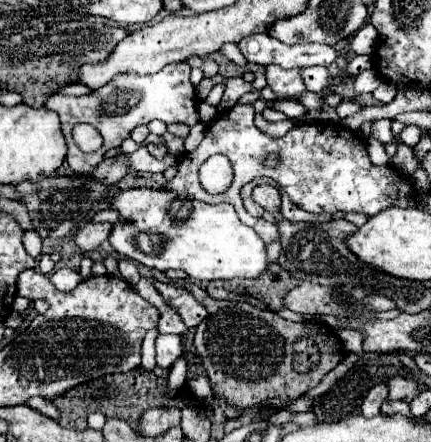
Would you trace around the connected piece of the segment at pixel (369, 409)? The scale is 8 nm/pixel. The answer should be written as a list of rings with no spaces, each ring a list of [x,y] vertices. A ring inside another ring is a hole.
[[[376,384],[368,392],[368,396],[366,396],[364,404],[362,404],[362,414],[364,416],[376,416],[380,412],[380,406],[382,406],[382,402],[386,398],[388,398],[388,386],[386,384]]]

